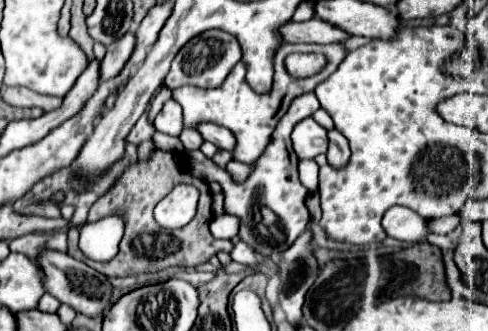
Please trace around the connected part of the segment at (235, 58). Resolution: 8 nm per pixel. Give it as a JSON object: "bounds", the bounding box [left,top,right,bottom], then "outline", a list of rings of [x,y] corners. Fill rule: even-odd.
{"bounds":[164,30,242,88],"outline":[[[208,30],[182,46],[182,50],[176,54],[172,68],[164,82],[170,88],[180,88],[184,84],[194,84],[200,88],[216,88],[224,82],[224,78],[240,62],[240,58],[242,58],[242,50],[240,50],[238,40],[232,34],[228,34],[224,30]]]}

